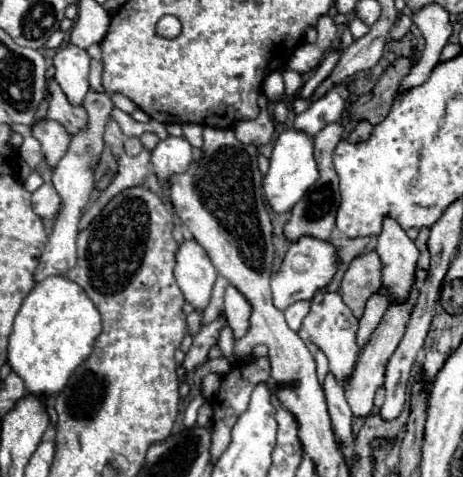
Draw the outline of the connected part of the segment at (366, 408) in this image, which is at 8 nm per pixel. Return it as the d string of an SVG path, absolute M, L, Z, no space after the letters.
M414 287L412 289L412 303L408 303L408 307L388 307L384 319L380 321L378 329L372 333L368 345L364 347L362 355L360 355L360 363L356 365L356 371L352 375L352 379L344 385L344 391L346 391L346 401L354 413L354 417L368 417L372 413L372 399L374 399L374 393L378 387L384 385L384 373L386 373L386 363L390 359L390 355L394 353L394 349L398 347L404 331L406 331L406 325L410 321L410 311L414 307L414 301L416 301L416 295L418 295L418 289Z

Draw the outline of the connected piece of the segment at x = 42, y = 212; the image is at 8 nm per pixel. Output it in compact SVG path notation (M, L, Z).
M44 183L36 193L32 193L32 207L38 217L42 219L54 219L60 211L60 197L56 195L56 189L52 183Z

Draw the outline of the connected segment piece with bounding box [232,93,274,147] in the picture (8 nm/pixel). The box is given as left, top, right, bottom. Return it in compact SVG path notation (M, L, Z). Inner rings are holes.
M260 93L258 105L260 105L260 115L256 119L240 119L232 125L232 129L236 133L236 139L244 145L262 147L274 135L274 119L268 111L268 99L266 99L264 93Z

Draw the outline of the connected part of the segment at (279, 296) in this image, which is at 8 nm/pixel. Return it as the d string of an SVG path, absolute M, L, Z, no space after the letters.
M300 239L300 243L292 243L282 267L278 273L272 277L272 297L274 297L274 307L284 311L288 305L296 301L312 301L318 291L324 291L332 277L336 275L340 265L338 249L330 241L320 241L320 239Z

